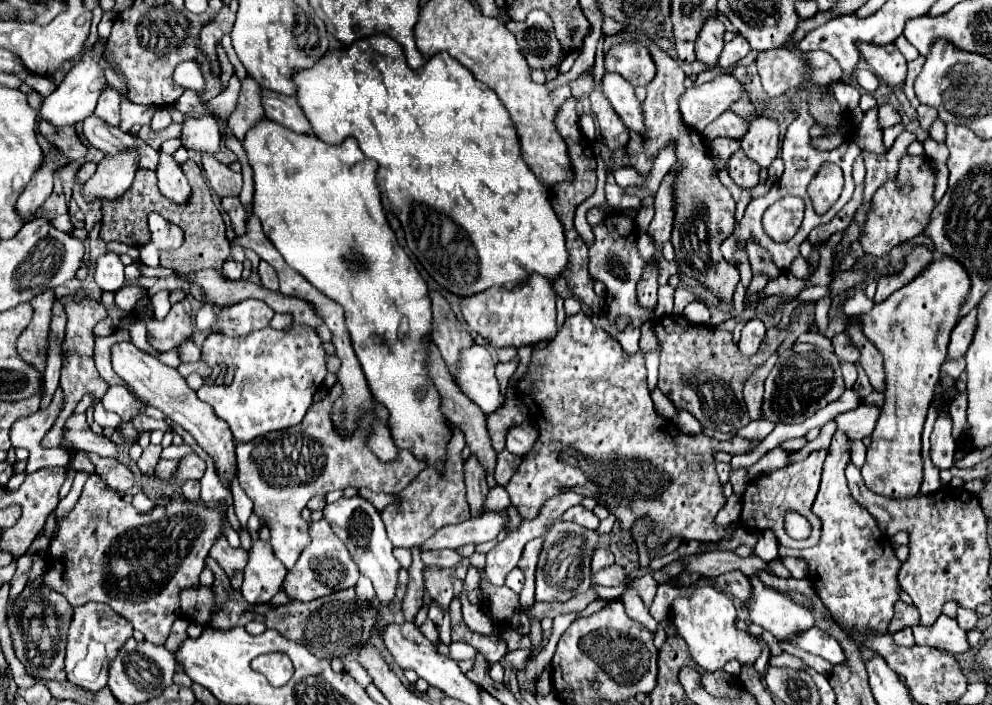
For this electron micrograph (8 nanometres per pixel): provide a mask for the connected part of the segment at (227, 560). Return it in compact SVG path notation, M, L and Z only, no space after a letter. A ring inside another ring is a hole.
M218 536L218 540L214 540L214 546L210 550L210 556L228 572L228 576L234 570L242 570L246 566L248 554L242 548L232 548L226 540L226 536Z

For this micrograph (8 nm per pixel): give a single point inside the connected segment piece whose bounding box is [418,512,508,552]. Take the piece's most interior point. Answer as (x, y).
(478, 529)

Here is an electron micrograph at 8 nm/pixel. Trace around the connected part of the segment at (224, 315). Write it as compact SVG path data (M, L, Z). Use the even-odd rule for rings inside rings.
M244 300L234 306L204 304L196 312L198 332L218 332L222 336L238 338L254 330L270 326L274 310L262 300Z

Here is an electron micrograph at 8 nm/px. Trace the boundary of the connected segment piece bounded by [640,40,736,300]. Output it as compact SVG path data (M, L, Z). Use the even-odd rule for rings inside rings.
M652 40L646 42L650 56L656 64L656 76L646 86L646 100L642 102L644 112L644 134L642 134L642 148L648 160L654 160L658 152L666 146L674 146L676 158L682 164L682 168L676 174L676 182L672 186L674 190L674 228L672 228L672 244L676 250L676 264L678 272L686 274L694 280L698 280L708 290L716 292L720 300L726 296L726 282L718 282L710 286L710 270L726 270L726 260L720 254L720 242L730 234L730 228L734 224L734 208L736 202L726 186L718 180L718 172L714 168L712 156L708 154L704 138L686 128L686 122L682 120L682 114L678 112L678 96L682 96L684 88L684 72L678 66L678 62L662 50Z

